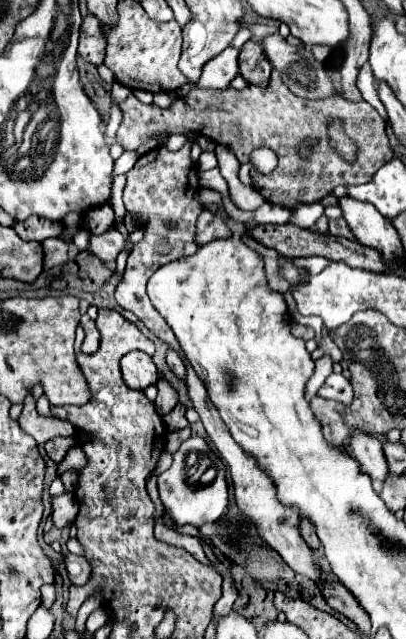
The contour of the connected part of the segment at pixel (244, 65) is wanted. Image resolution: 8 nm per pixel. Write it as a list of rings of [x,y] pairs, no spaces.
[[[251,39],[241,47],[241,55],[239,55],[239,71],[241,75],[259,87],[267,87],[269,85],[269,77],[271,77],[271,65],[267,63],[267,57],[261,49],[261,45]]]

